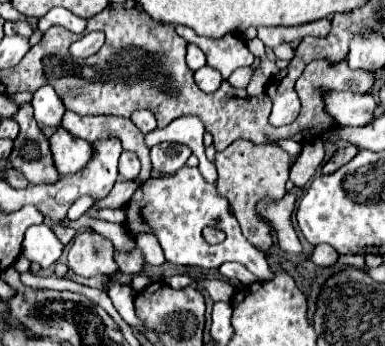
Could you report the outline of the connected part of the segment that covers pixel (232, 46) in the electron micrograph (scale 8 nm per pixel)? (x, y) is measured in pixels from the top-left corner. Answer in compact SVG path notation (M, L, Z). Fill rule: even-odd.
M177 26L177 34L187 42L197 44L205 52L209 66L219 70L225 80L233 74L233 70L241 66L251 66L255 60L255 56L247 50L245 42L237 34L227 34L219 40L213 40L213 38L201 38L191 28L185 26Z

